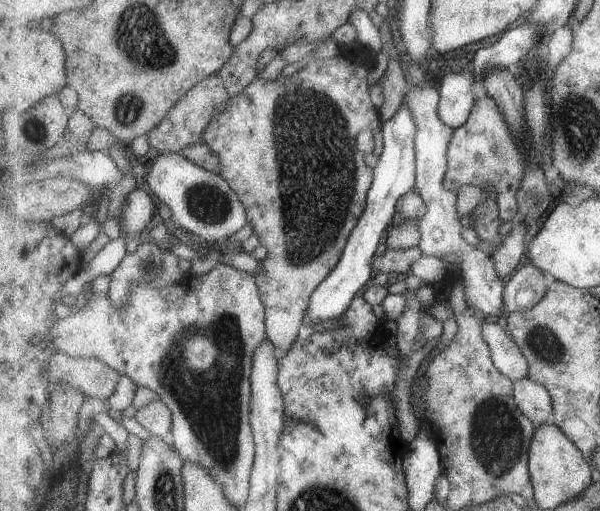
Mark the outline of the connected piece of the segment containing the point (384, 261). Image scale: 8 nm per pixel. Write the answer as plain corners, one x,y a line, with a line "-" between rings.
419,245
392,251
387,248
382,256
376,257
373,261
375,278
381,280
388,274
398,274
403,277
408,271
412,271
413,263
424,255
425,253

